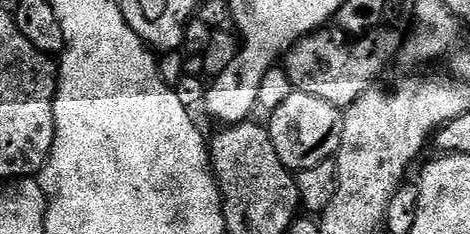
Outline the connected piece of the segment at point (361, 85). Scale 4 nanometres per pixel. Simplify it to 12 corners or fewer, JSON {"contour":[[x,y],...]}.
{"contour":[[311,32],[282,57],[294,91],[346,110],[382,81],[401,36]]}

